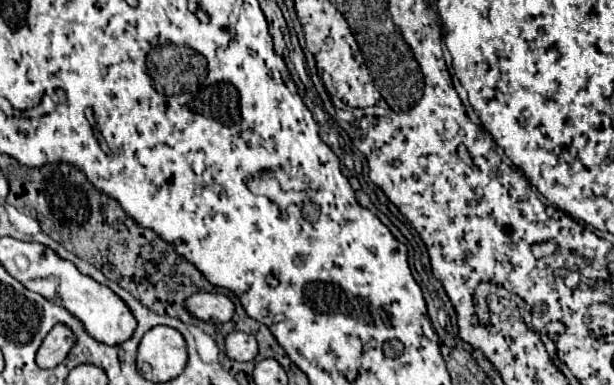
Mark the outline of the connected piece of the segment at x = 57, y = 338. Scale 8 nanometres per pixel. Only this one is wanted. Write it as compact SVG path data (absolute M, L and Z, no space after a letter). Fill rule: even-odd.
M55 325L37 351L37 365L41 369L57 367L67 357L73 343L75 343L75 337L71 329L67 329L65 325Z

